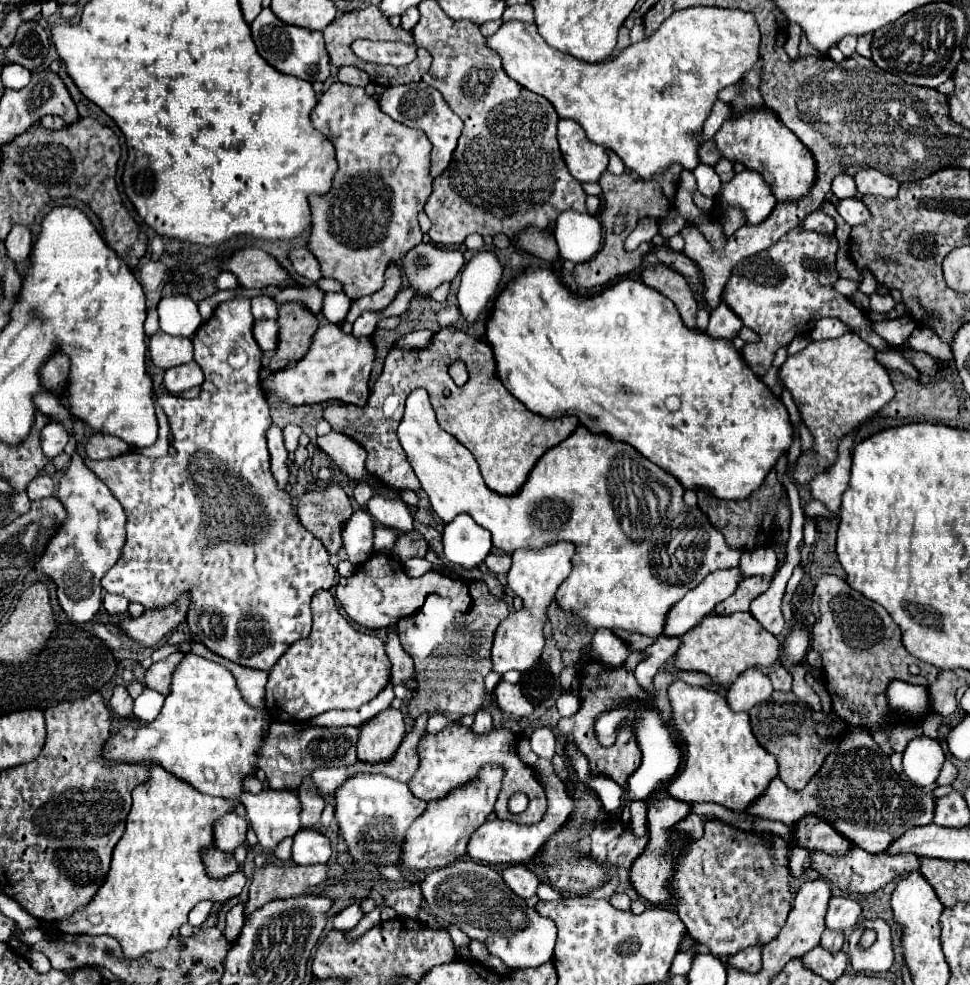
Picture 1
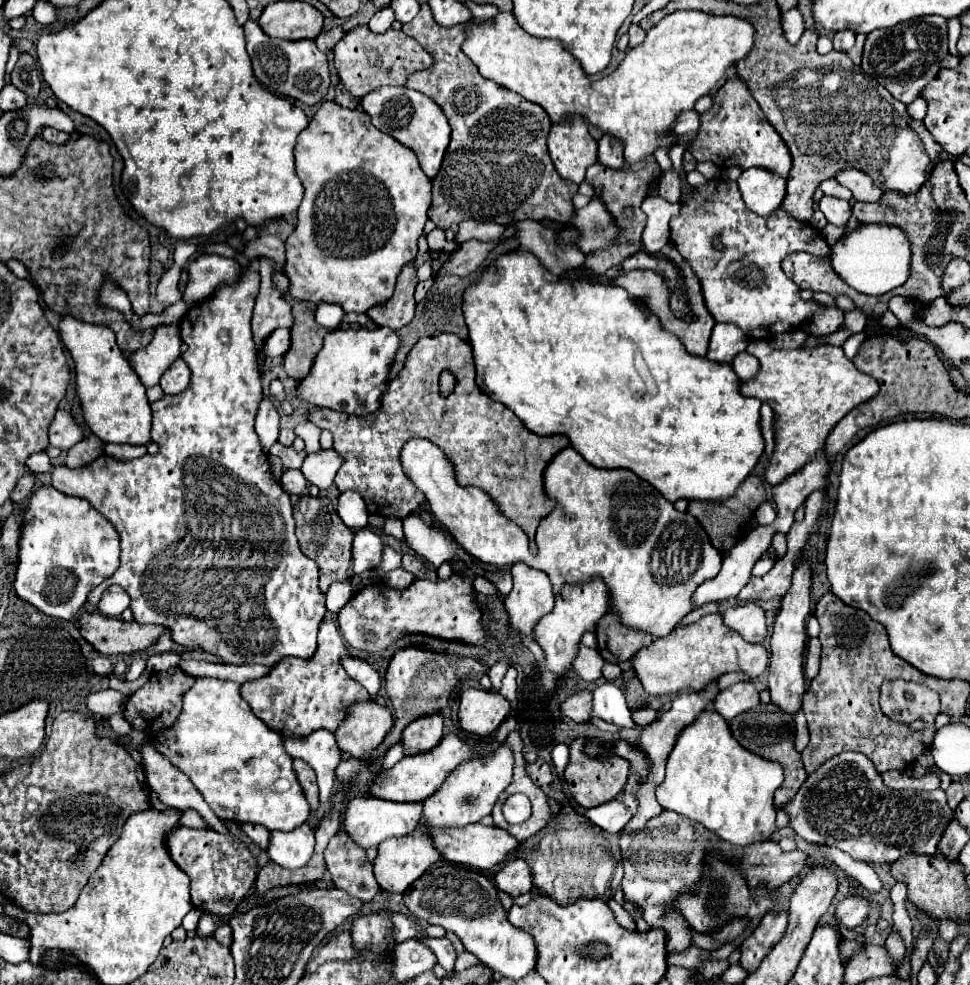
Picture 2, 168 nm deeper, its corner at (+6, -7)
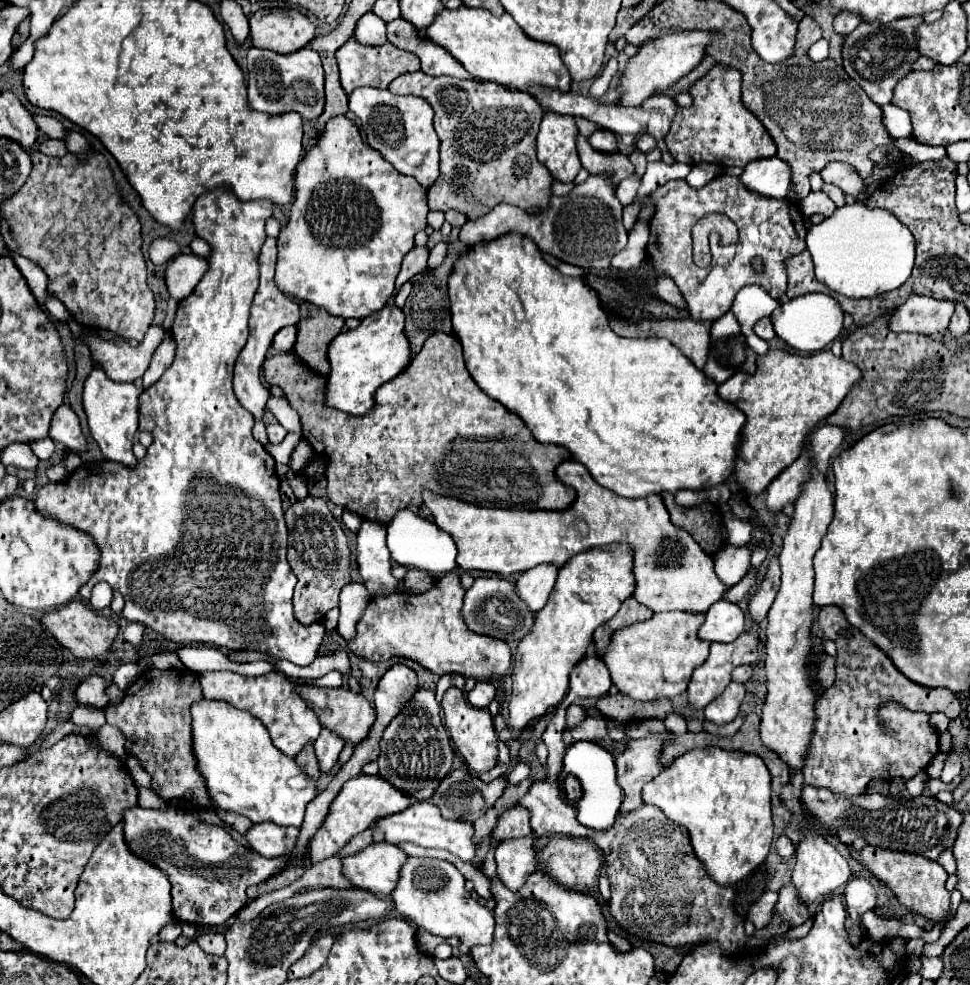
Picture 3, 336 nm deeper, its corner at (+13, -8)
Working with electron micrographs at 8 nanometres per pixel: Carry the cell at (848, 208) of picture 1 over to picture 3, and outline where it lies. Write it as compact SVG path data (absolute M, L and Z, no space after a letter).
M819 191L819 193L809 193L807 197L805 197L805 201L801 201L801 211L803 211L803 215L815 215L815 213L819 213L819 215L823 215L823 217L831 217L833 215L833 211L835 211L837 207L833 205L833 201L823 193L823 191Z

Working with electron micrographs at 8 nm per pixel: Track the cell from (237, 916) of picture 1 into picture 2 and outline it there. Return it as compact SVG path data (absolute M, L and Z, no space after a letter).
M228 924L218 926L216 932L214 932L214 938L216 938L218 944L222 944L222 946L230 946L230 942L232 942L232 930L230 930L230 926L228 926Z

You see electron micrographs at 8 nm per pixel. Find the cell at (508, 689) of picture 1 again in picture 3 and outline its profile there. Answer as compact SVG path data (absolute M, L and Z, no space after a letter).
M449 687L445 691L443 701L441 701L441 709L443 709L445 727L451 735L451 741L455 745L457 753L469 765L469 769L477 771L477 773L493 769L497 763L497 731L493 727L491 713L487 709L473 709L473 705L469 705L465 693L457 687Z

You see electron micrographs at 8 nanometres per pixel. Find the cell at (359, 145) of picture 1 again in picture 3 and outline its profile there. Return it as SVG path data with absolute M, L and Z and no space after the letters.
M345 115L327 121L317 143L297 165L295 189L297 195L291 205L289 223L277 239L277 287L287 297L309 301L343 319L365 319L373 311L383 309L393 295L401 259L415 247L415 233L427 227L427 189L413 177L401 175L377 149L371 149L361 139L357 123Z

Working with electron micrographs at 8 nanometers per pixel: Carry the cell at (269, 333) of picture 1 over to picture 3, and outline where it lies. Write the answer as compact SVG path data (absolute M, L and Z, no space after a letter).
M285 327L285 329L281 329L277 335L275 335L275 339L273 339L273 349L277 351L277 353L285 353L285 351L289 351L289 349L293 349L293 343L295 343L295 327Z

